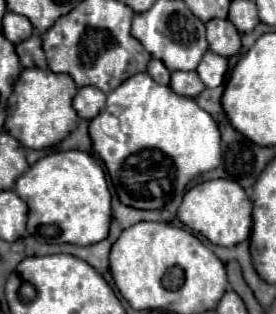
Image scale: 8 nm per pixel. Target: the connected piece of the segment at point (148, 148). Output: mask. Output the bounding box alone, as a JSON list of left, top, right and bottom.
[89,73,222,209]

